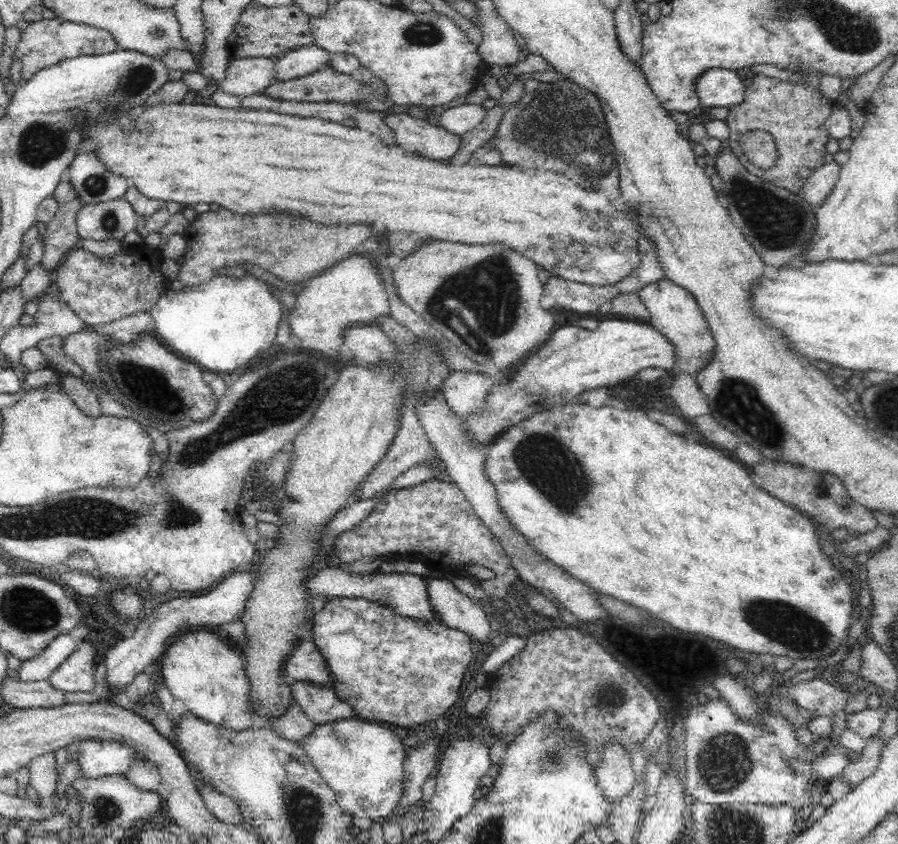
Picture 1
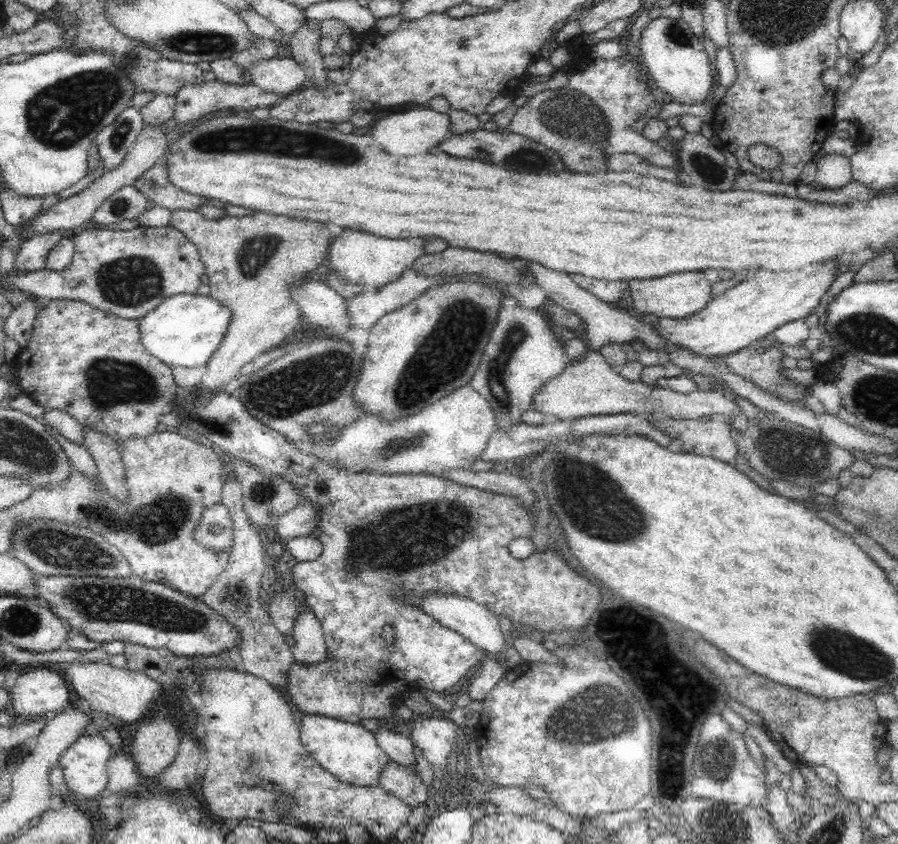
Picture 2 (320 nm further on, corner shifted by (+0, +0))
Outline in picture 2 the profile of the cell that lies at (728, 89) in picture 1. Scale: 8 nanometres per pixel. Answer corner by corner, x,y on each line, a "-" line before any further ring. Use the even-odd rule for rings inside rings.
663,15
652,18
640,34
639,48
634,52
640,52
649,72
648,78
654,80
656,86
666,94
670,94
674,101
694,106
710,96
713,83
710,59
702,42
684,19

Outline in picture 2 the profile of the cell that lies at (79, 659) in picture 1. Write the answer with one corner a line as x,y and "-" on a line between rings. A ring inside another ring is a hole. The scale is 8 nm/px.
37,664
36,670
18,676
15,684
9,689
8,701
12,704
16,716
36,719
42,715
49,717
64,710
70,698
68,692
68,685
58,671
54,671
51,665

